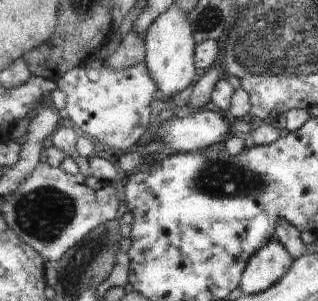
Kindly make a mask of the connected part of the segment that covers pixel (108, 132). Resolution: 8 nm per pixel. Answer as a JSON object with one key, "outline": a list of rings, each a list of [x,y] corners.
{"outline":[[[147,62],[126,70],[112,70],[104,63],[96,82],[88,78],[88,68],[76,67],[76,70],[64,75],[58,86],[67,95],[69,116],[86,136],[122,150],[130,150],[138,144],[138,140],[154,124],[152,102],[161,94]]]}

